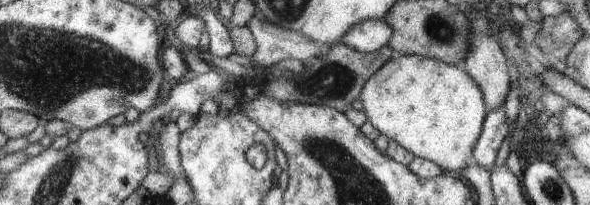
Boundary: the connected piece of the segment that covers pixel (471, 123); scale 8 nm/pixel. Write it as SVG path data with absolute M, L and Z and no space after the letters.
M398 53L367 81L360 98L373 127L416 157L433 161L451 173L473 163L470 159L489 109L480 85L462 64Z

